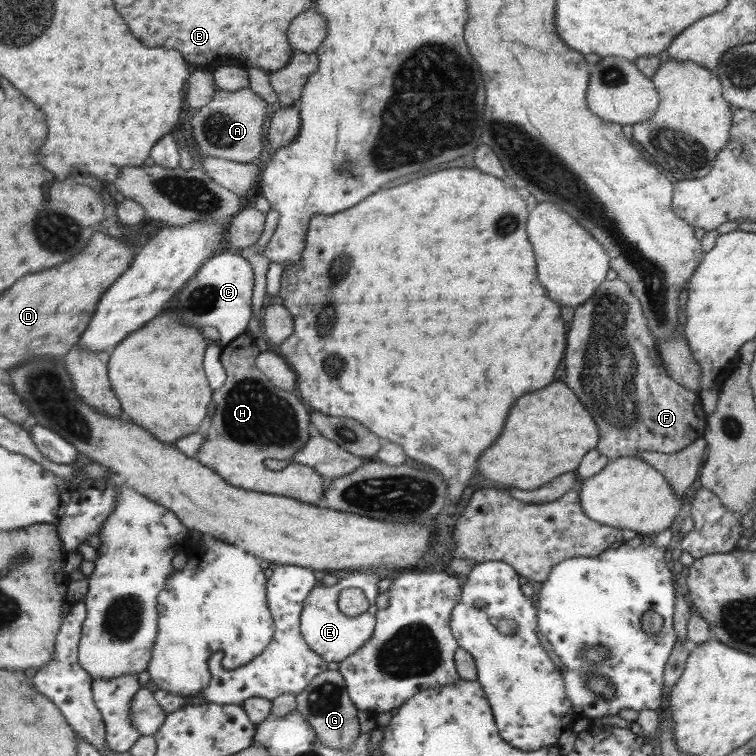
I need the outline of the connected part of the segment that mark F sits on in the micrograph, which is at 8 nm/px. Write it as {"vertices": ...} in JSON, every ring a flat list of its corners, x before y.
{"vertices":[[605,280,596,294,586,300,586,304,576,308,574,320,568,330,564,364,568,366,564,368,564,384,580,398,580,402,594,418,599,432,597,449,608,460,637,456,640,451,674,454,702,438,707,431,707,414,702,408,699,394,670,378,655,337,650,333,642,305,623,280]]}

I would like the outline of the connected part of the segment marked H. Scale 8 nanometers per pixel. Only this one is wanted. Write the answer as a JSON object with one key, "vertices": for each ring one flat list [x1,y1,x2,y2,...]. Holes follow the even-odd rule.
{"vertices":[[245,332,221,350,221,365,224,367,227,377,220,388,213,390,212,400,214,400,215,409,211,417,206,418,205,426,202,429,202,433,205,433,205,441,193,458,214,470,232,486,244,490,295,498,303,503,318,505,324,498,325,478,309,466,293,462,293,456,310,438,308,424,311,422,309,417,311,410,298,394,280,390,267,376,262,374,261,370,258,370,255,360,260,354,260,349,256,345,256,339,252,334],[266,458,290,460,291,463,283,470,274,472,264,464]]}

